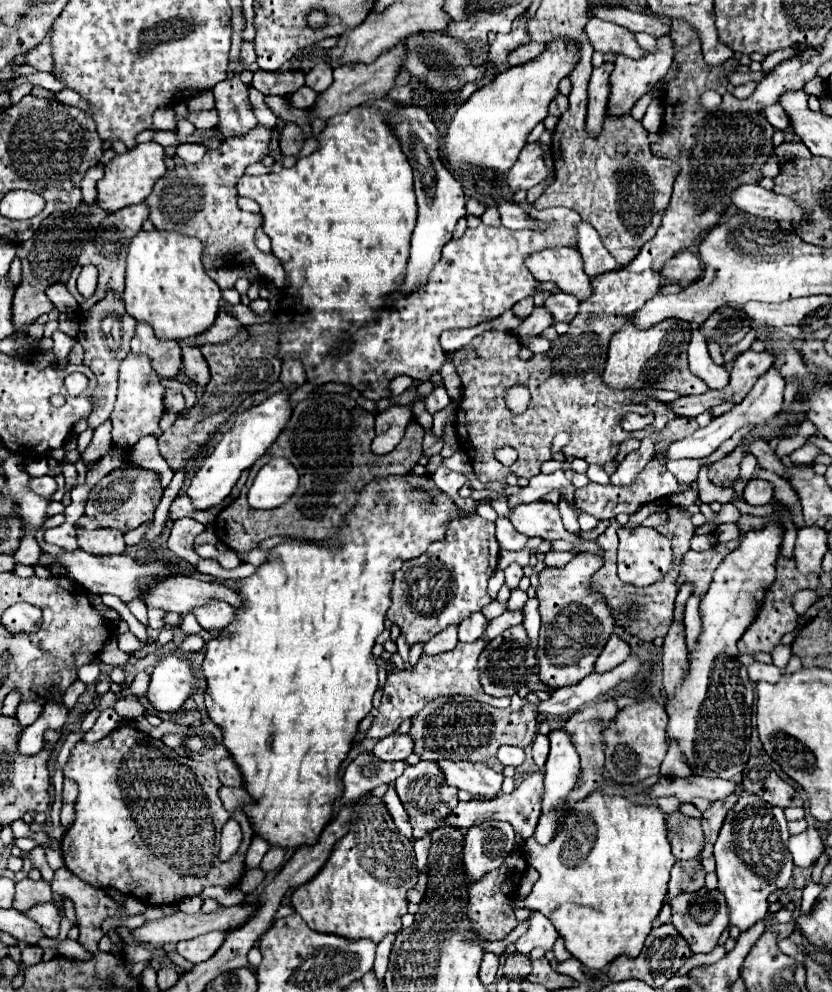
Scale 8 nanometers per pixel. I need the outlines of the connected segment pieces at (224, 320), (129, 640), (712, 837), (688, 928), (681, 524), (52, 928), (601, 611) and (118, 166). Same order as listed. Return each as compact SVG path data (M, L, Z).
M220 310L220 316L216 318L214 326L210 330L206 330L204 334L196 336L194 340L190 340L188 344L194 346L204 346L204 344L224 344L228 340L232 340L232 336L236 336L236 332L242 328L242 324L234 318L228 316L228 310Z
M126 632L126 634L120 634L118 636L118 648L124 650L124 652L128 652L128 654L132 654L134 650L140 650L142 648L142 642L138 642L138 638L134 634Z
M736 792L736 796L728 796L728 800L724 802L714 802L710 804L710 808L704 812L702 816L702 830L704 830L704 848L700 852L700 860L704 858L710 858L712 856L712 846L718 838L718 832L720 832L720 826L728 814L728 810L736 804L736 800L740 798L740 792Z
M704 890L704 892L692 892L692 894L680 894L676 898L668 900L672 908L672 926L680 932L680 936L688 942L690 950L694 954L700 952L712 952L718 944L720 934L728 928L728 906L724 900L724 894L720 890Z
M670 506L664 512L652 514L644 526L656 528L660 534L668 536L673 550L673 563L679 568L684 555L690 550L690 538L694 536L694 526L690 522L690 516L684 512L684 508Z
M52 902L38 904L38 906L30 908L26 912L26 916L40 924L46 938L56 938L58 936L58 932L60 932L60 914L58 914L58 908Z
M582 552L562 568L544 568L540 572L536 592L542 614L538 640L538 678L550 692L562 686L578 684L584 676L588 676L594 670L594 662L614 630L614 620L602 596L592 594L588 588L590 578L602 566L604 560L600 556Z
M146 142L146 144L140 144L132 150L128 150L126 154L118 154L114 160L110 160L106 166L104 166L104 178L96 184L96 190L98 190L98 196L96 196L96 204L108 212L108 214L114 214L126 206L132 206L132 204L140 204L148 192L152 192L152 184L164 176L166 172L166 164L164 164L164 148L156 142Z

